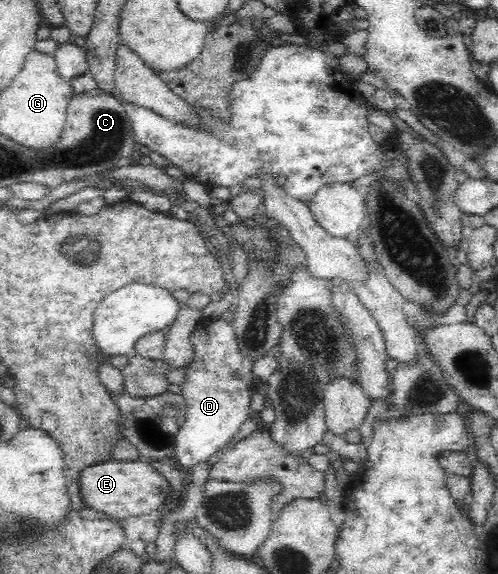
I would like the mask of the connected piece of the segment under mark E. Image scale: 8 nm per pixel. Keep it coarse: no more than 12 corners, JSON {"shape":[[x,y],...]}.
{"shape":[[146,461],[80,471],[80,498],[111,518],[156,513],[174,498]]}

